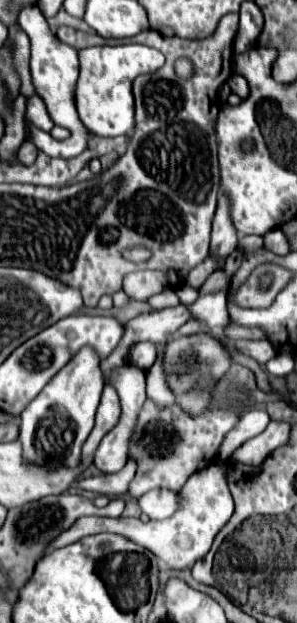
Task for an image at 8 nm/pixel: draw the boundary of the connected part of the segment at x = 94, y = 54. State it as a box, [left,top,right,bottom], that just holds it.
[75,44,163,136]

